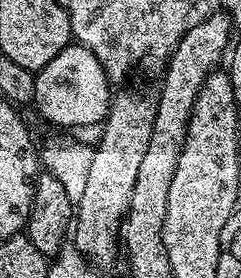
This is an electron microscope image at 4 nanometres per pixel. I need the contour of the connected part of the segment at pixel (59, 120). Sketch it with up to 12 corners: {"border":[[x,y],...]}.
{"border":[[66,46],[35,73],[54,126],[105,119],[112,83],[88,48]]}

